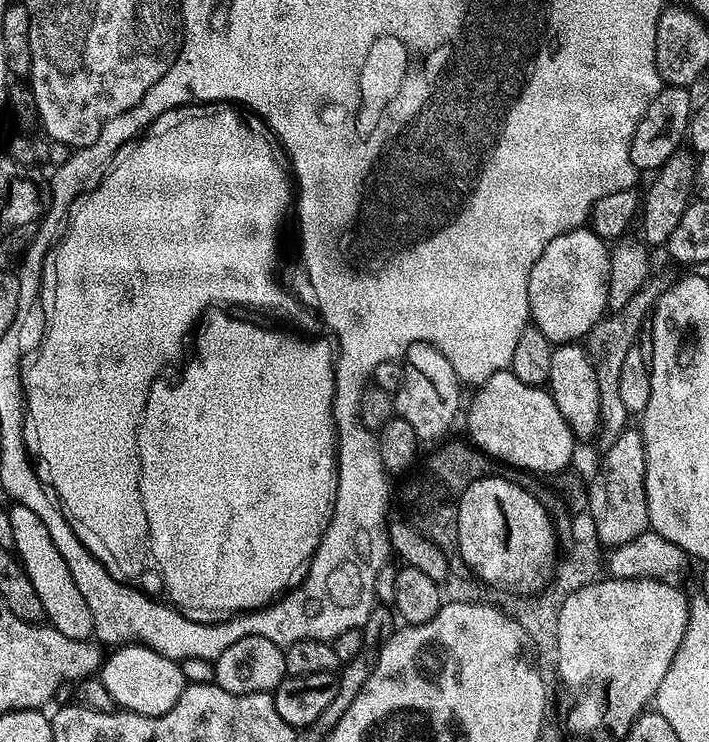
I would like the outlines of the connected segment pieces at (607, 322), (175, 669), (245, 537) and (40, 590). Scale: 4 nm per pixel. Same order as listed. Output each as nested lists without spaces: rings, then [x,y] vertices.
[[[649,275],[648,281],[640,287],[638,294],[634,294],[634,298],[630,298],[630,302],[626,302],[626,306],[622,306],[622,310],[605,315],[603,320],[598,321],[589,330],[586,337],[586,351],[594,366],[594,378],[598,378],[598,398],[600,399],[598,441],[600,440],[601,449],[612,445],[614,438],[618,434],[622,434],[630,424],[628,411],[620,396],[618,381],[622,374],[626,353],[631,348],[637,347],[639,340],[636,339],[639,338],[643,328],[645,331],[646,321],[649,319],[652,309],[656,307],[656,299],[667,290],[670,283],[669,277],[656,275]]]
[[[135,642],[113,647],[109,652],[112,653],[109,656],[107,653],[98,675],[106,690],[110,690],[113,705],[134,714],[161,716],[174,706],[174,702],[178,702],[178,698],[182,698],[186,682],[182,678],[182,670],[177,661]]]
[[[241,318],[237,323],[225,325],[223,333],[210,334],[202,338],[202,360],[191,363],[182,368],[180,377],[171,384],[165,378],[157,378],[150,386],[146,406],[140,415],[140,425],[136,431],[136,453],[140,463],[140,497],[142,506],[146,510],[146,522],[148,523],[148,546],[150,560],[156,563],[156,568],[160,571],[160,576],[164,579],[164,588],[168,591],[167,599],[171,601],[177,609],[187,610],[192,614],[204,614],[200,612],[224,612],[220,614],[243,614],[254,612],[258,608],[267,608],[281,594],[298,587],[304,581],[308,573],[308,565],[312,562],[312,556],[318,550],[320,537],[324,535],[324,529],[328,527],[328,522],[332,514],[332,506],[336,498],[336,419],[332,416],[332,403],[334,402],[334,390],[336,389],[336,365],[334,363],[334,348],[331,343],[317,338],[301,338],[296,334],[289,334],[287,331],[275,332],[272,328],[263,328],[260,324],[251,324],[247,318]]]
[[[13,503],[8,508],[8,517],[10,530],[14,530],[14,555],[33,583],[47,623],[58,630],[58,634],[66,634],[66,638],[71,640],[89,639],[93,635],[90,606],[86,606],[78,586],[74,586],[74,578],[70,578],[70,570],[66,570],[66,562],[62,562],[62,554],[54,550],[54,542],[50,542],[50,530],[42,526],[42,518],[38,518],[34,510],[21,504]]]

